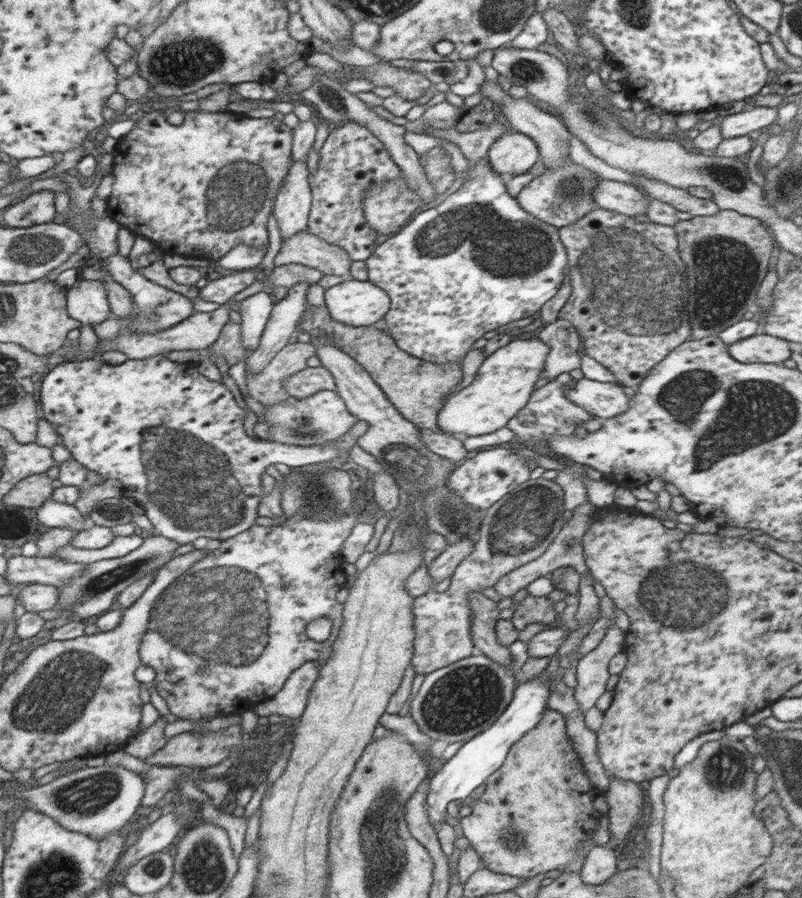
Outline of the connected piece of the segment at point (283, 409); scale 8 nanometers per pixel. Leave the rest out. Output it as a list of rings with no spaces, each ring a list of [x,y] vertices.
[[[321,390],[308,398],[291,396],[280,404],[265,405],[264,418],[272,425],[271,441],[290,446],[312,446],[336,443],[359,421],[335,390]]]

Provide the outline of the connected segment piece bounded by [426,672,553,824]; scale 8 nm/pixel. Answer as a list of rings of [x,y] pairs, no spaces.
[[[542,672],[540,676],[532,678],[515,687],[513,697],[503,713],[494,721],[490,728],[465,742],[458,752],[432,776],[427,791],[426,806],[431,823],[445,822],[447,814],[452,811],[456,800],[471,796],[478,786],[485,785],[487,778],[494,774],[506,760],[511,746],[530,732],[542,718],[551,695],[552,682]]]

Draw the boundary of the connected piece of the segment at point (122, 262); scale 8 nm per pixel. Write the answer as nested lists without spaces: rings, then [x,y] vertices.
[[[118,254],[101,259],[103,267],[111,274],[111,277],[121,284],[126,290],[130,291],[133,302],[134,320],[129,321],[128,318],[119,318],[123,328],[130,328],[134,331],[142,331],[142,333],[156,333],[174,327],[176,324],[183,323],[195,312],[192,306],[192,300],[185,295],[172,291],[164,286],[160,286],[138,273],[130,266],[129,257],[123,257]]]

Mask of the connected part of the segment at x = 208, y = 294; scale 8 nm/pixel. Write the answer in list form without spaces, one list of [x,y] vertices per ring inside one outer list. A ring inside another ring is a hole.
[[[251,269],[234,271],[233,274],[208,281],[207,285],[200,290],[199,297],[208,302],[212,301],[224,305],[235,294],[250,286],[254,280],[256,278]]]

